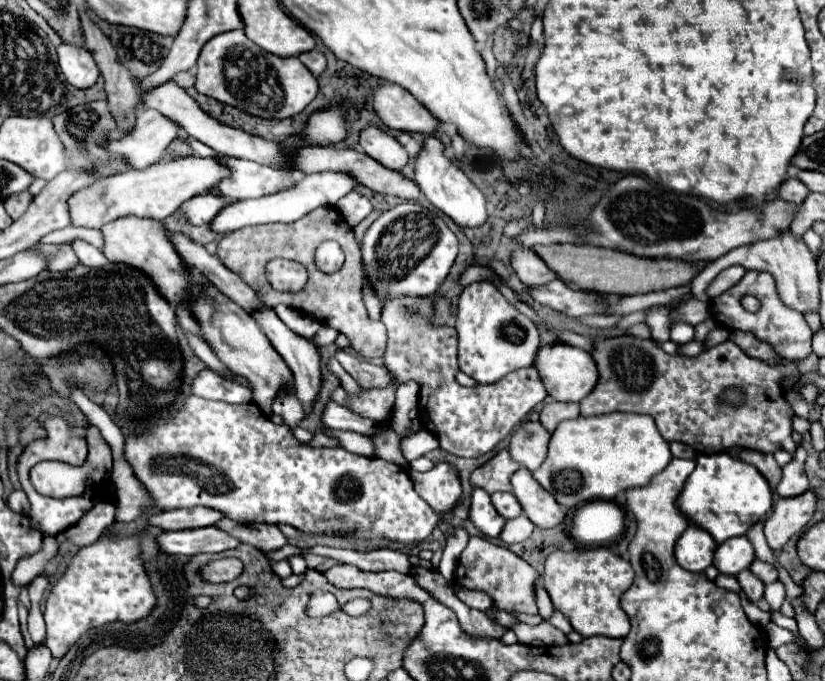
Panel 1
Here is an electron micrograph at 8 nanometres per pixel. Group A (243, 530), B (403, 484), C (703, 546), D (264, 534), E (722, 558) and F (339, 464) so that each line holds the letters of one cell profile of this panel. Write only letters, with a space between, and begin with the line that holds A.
A D
B F
C
E

